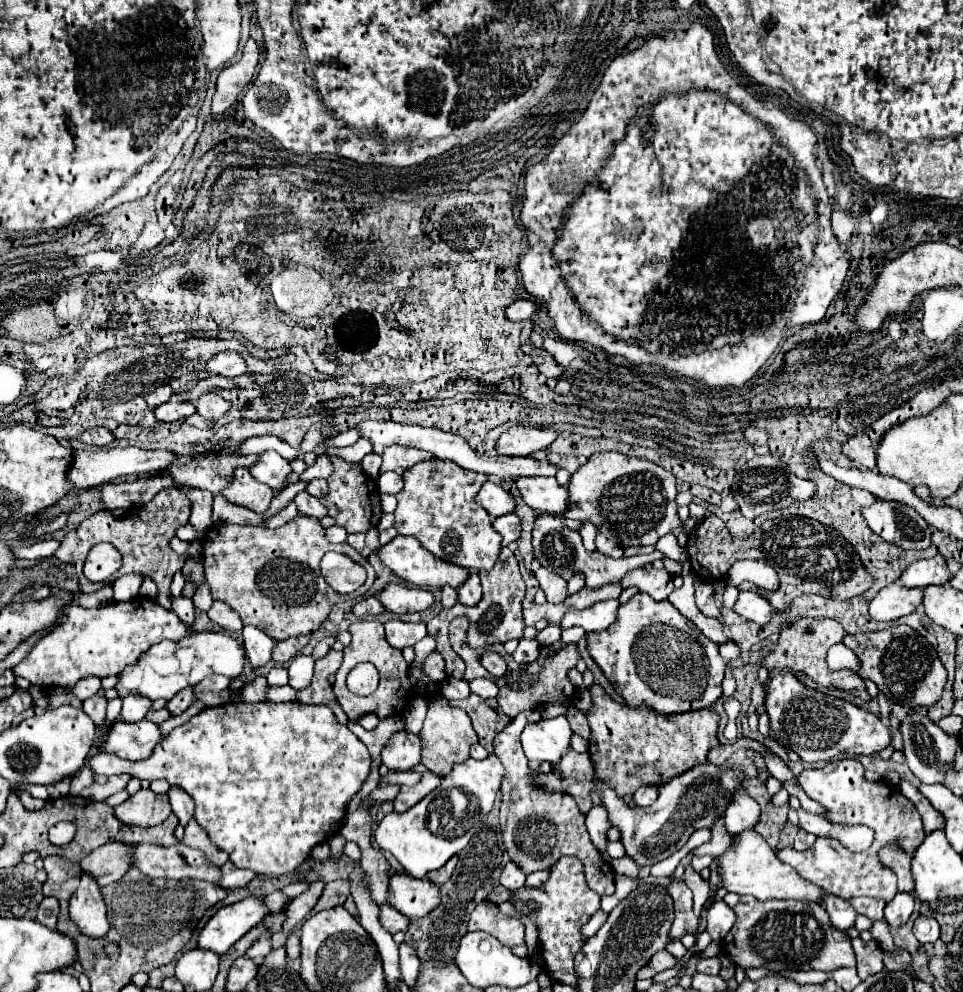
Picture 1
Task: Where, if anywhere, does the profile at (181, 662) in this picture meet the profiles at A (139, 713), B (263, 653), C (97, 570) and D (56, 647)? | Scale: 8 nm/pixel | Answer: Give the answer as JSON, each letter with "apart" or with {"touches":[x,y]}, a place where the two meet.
{"A":{"touches":[139,694]},"B":{"touches":[244,649]},"C":"apart","D":{"touches":[152,646]}}

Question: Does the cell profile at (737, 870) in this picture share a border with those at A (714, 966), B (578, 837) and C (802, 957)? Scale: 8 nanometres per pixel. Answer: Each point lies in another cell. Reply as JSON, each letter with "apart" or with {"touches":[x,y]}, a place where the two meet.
{"A":"apart","B":"apart","C":{"touches":[780,899]}}

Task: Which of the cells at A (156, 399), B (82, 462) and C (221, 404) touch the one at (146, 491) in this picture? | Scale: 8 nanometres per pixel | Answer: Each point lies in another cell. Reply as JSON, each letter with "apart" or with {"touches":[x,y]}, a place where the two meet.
{"A":"apart","B":{"touches":[132,478]},"C":"apart"}

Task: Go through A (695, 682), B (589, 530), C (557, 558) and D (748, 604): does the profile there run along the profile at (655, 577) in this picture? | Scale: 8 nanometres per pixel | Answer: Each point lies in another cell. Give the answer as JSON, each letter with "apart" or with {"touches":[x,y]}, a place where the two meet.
{"A":{"touches":[651,596]},"B":"apart","C":{"touches":[631,570]},"D":"apart"}

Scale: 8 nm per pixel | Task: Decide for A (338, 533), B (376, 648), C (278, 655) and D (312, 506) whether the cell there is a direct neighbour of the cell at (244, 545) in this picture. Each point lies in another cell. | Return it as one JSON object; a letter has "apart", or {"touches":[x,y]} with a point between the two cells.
{"A":{"touches":[332,542]},"B":"apart","C":{"touches":[292,636]},"D":{"touches":[309,516]}}

